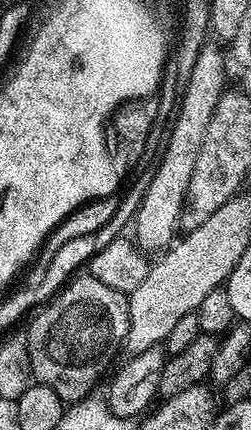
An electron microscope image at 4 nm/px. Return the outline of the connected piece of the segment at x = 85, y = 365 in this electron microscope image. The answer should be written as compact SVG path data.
M76 276L36 316L26 327L33 379L54 388L65 404L89 397L125 345L130 328L127 297L90 276Z

